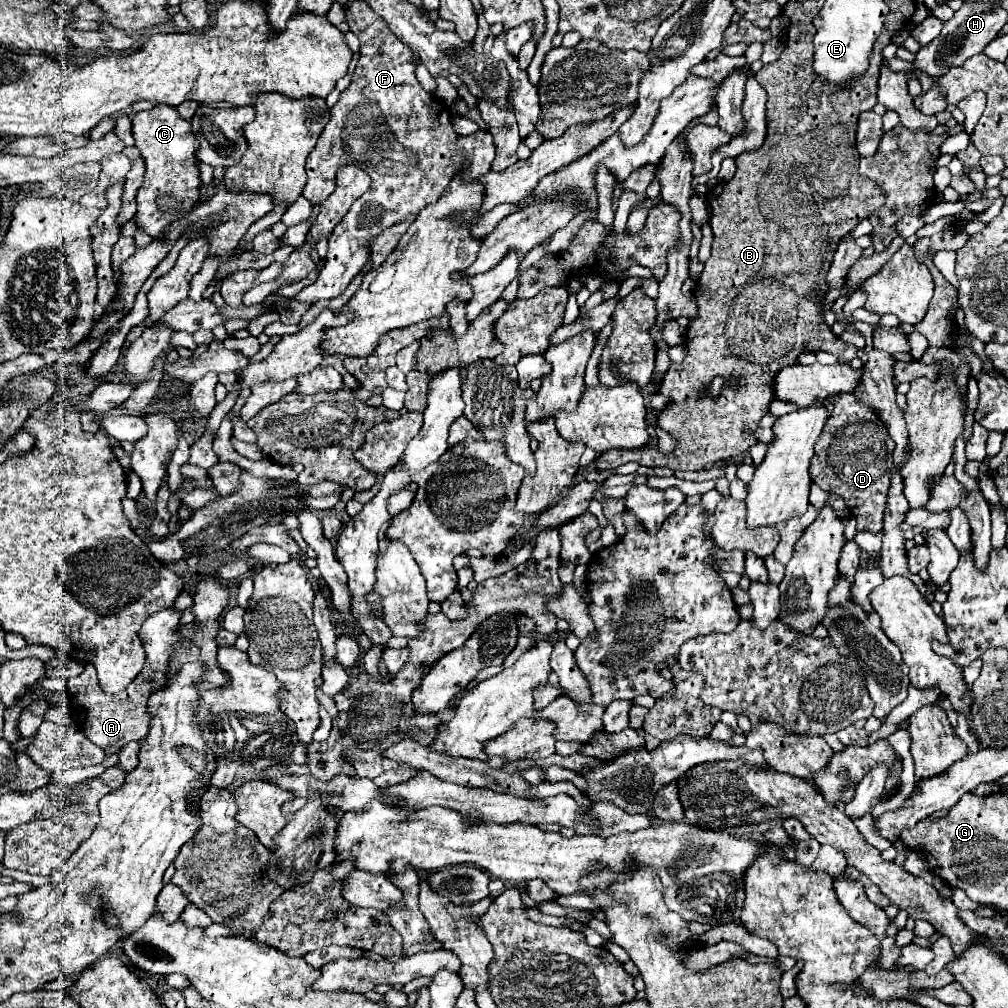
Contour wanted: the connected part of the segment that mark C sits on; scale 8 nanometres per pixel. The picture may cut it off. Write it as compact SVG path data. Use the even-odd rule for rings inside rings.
M157 104L149 111L141 111L131 118L135 146L145 160L145 178L137 190L137 226L157 238L163 228L187 214L199 198L199 170L197 170L197 138L191 132L191 122L177 114L175 106Z

